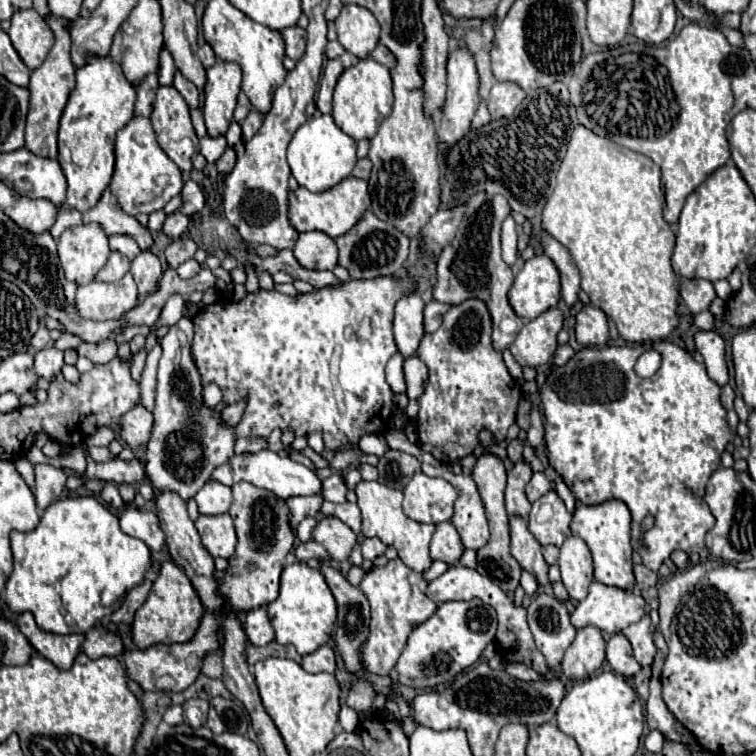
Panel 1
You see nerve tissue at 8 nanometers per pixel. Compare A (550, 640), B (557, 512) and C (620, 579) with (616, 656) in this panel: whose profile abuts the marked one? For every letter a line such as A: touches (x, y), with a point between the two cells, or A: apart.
A: apart
B: apart
C: apart

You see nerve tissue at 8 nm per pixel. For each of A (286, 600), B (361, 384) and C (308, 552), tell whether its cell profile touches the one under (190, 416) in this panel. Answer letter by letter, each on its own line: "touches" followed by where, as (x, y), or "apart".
A: apart
B: touches (192, 356)
C: apart

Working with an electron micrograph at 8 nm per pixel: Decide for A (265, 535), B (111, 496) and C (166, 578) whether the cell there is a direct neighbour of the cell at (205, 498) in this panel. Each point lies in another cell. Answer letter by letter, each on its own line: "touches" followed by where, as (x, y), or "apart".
A: touches (231, 499)
B: apart
C: apart

